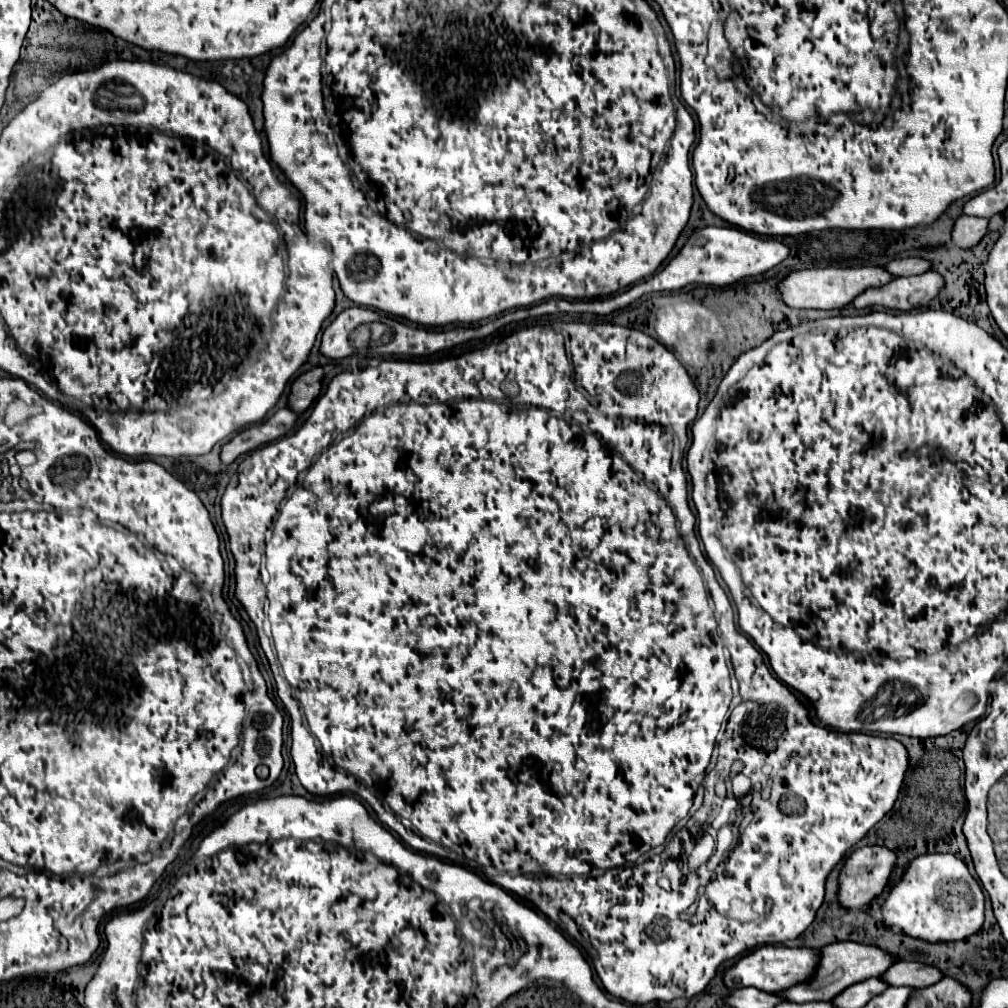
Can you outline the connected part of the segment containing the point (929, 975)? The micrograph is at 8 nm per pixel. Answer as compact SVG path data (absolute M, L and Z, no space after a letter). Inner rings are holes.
M894 963L888 967L882 975L882 981L890 987L930 987L932 983L938 983L942 979L942 973L924 963Z

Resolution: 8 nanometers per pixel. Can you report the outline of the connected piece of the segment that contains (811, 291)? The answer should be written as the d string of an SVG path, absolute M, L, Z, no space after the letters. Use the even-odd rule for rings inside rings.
M824 267L824 269L800 269L790 271L778 285L782 301L792 309L842 309L862 291L872 285L884 285L892 275L886 275L882 267Z

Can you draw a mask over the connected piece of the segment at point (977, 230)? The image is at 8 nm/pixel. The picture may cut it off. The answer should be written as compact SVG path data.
M960 215L952 227L952 243L962 249L978 245L978 241L988 233L988 221L980 217Z

